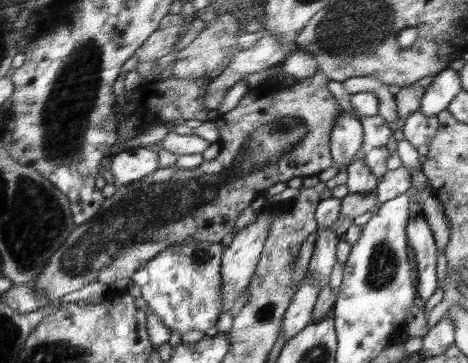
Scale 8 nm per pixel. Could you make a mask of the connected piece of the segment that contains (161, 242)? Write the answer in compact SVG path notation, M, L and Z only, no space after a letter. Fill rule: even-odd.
M319 71L296 83L286 82L286 88L279 88L276 93L267 96L251 95L215 120L219 132L217 143L221 147L215 159L204 159L195 169L184 169L177 165L159 168L139 181L116 185L114 195L103 202L102 208L94 217L84 224L75 225L64 244L28 287L34 290L34 298L46 305L93 282L110 286L117 280L129 278L132 283L136 271L168 250L169 246L193 240L220 242L226 234L232 232L236 218L269 186L278 182L287 183L298 176L303 178L318 175L323 170L328 170L333 162L330 133L335 120L343 111L338 100L328 90L328 82L327 75Z

